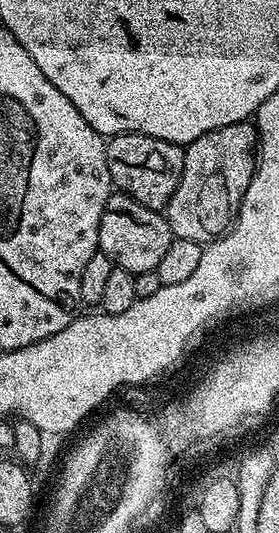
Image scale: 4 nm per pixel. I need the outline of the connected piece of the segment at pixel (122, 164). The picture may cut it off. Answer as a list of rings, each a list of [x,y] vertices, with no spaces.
[[[117,133],[105,143],[107,171],[111,171],[114,190],[143,203],[143,207],[164,210],[181,178],[185,150],[175,143],[148,137],[142,133]]]

